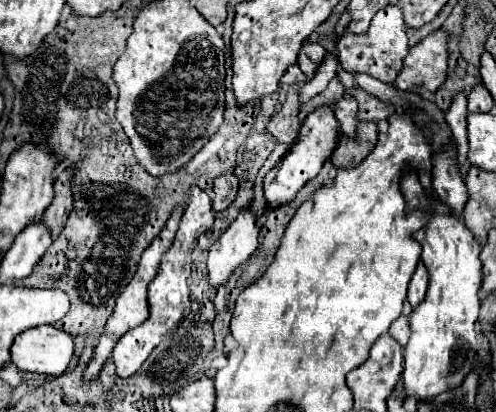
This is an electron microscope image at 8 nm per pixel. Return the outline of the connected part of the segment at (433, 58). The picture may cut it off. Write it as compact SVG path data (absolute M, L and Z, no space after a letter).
M438 29L426 39L422 39L416 47L412 47L408 57L404 59L402 71L394 81L394 87L400 91L422 87L434 93L446 79L448 69L446 39L448 35L442 29Z

